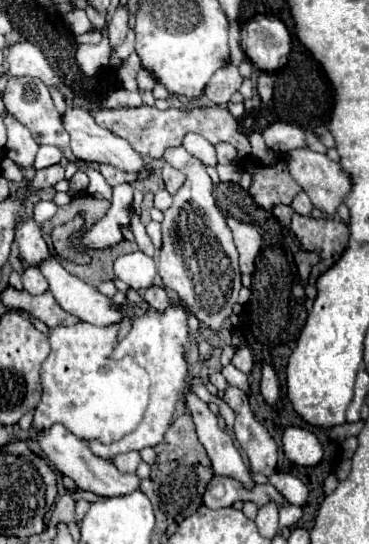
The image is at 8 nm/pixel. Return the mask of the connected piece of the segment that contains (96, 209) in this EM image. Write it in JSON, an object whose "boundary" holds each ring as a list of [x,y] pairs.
{"boundary":[[[76,195],[68,205],[60,207],[58,213],[42,225],[42,229],[48,235],[52,231],[52,227],[62,225],[62,223],[70,221],[70,217],[76,217],[76,215],[82,215],[86,219],[86,227],[92,227],[96,223],[96,219],[102,219],[106,215],[106,201],[96,199],[92,195]]]}

